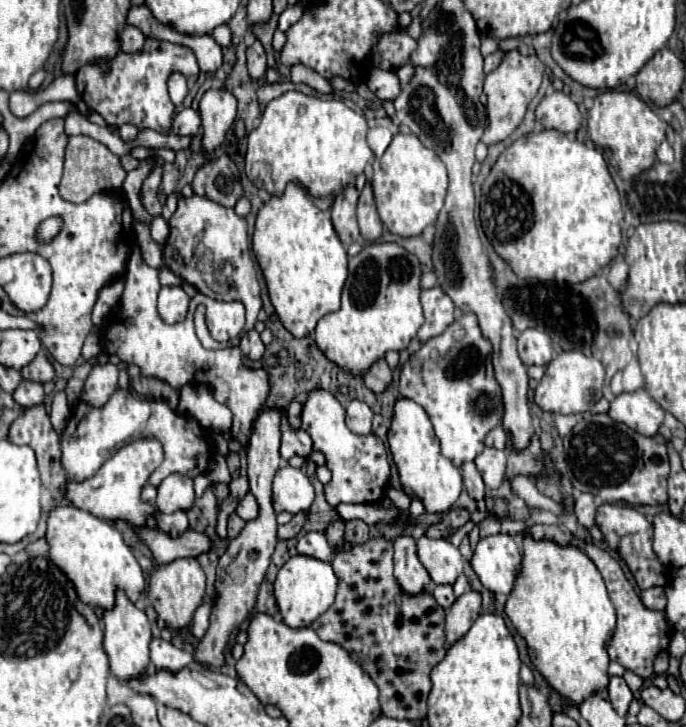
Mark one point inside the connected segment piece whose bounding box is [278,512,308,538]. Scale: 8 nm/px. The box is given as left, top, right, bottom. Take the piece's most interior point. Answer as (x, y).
(289, 530)

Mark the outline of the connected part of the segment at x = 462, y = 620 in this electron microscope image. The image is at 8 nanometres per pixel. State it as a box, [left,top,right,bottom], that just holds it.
[446,590,480,644]

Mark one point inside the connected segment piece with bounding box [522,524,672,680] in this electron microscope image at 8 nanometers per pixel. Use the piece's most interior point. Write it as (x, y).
(641, 634)

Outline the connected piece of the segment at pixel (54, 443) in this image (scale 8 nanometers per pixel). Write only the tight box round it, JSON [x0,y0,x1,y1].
[10,404,66,498]

